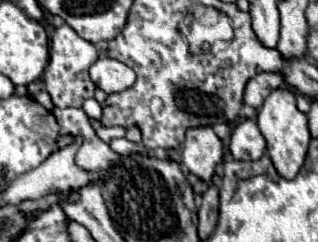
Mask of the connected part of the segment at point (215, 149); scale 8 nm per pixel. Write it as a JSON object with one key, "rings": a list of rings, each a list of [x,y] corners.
{"rings":[[[210,126],[190,128],[182,146],[182,164],[186,164],[186,168],[204,182],[210,182],[220,162],[222,140],[214,134],[214,130]]]}

